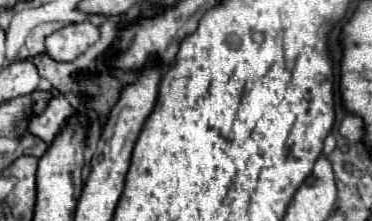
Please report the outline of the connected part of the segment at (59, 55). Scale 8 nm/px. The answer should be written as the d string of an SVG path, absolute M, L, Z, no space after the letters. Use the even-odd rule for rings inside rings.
M90 21L72 23L46 39L46 55L56 61L74 61L100 39L100 31Z

